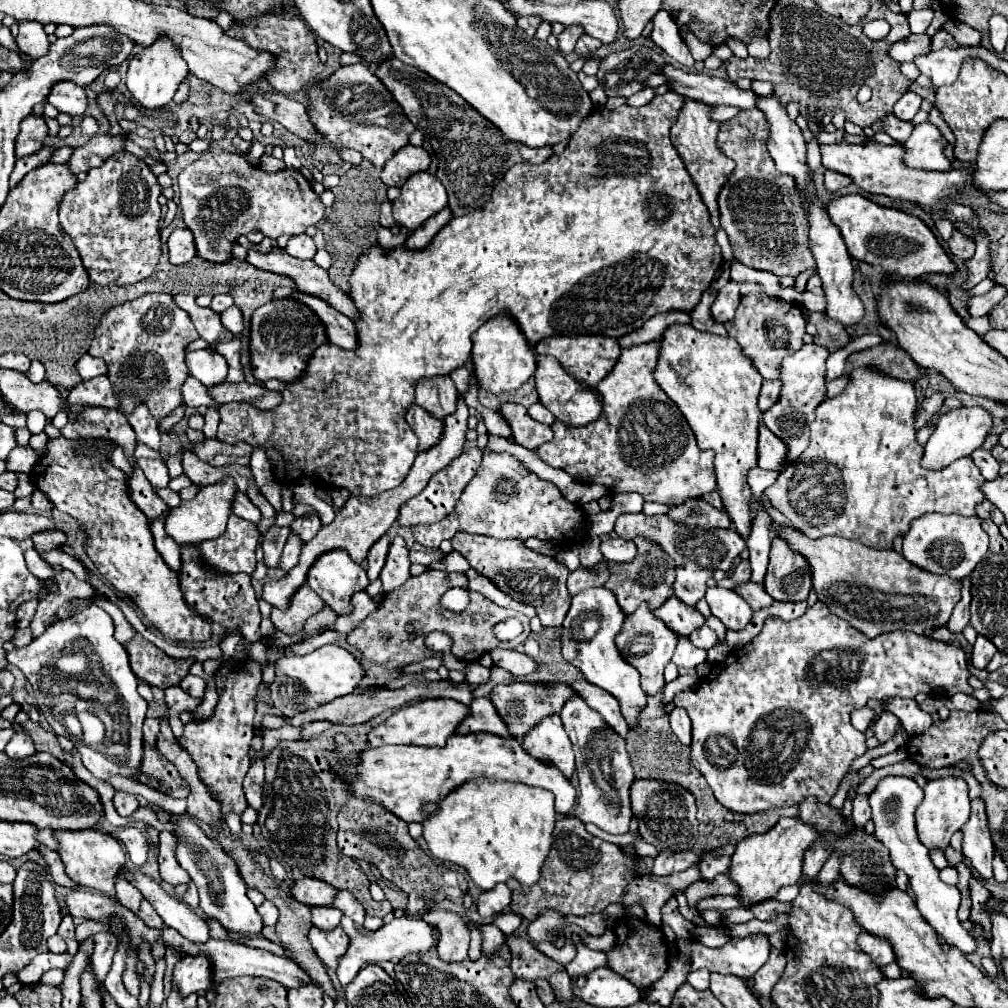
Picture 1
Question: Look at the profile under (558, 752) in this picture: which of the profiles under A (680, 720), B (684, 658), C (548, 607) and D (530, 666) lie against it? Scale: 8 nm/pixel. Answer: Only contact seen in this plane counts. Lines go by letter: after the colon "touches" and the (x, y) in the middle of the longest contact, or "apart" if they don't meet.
A: apart
B: apart
C: apart
D: apart

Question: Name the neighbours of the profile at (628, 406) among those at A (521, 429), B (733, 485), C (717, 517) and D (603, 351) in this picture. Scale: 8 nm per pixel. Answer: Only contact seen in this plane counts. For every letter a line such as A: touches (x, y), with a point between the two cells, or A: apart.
A: touches (549, 439)
B: touches (684, 416)
C: touches (684, 500)
D: touches (611, 369)

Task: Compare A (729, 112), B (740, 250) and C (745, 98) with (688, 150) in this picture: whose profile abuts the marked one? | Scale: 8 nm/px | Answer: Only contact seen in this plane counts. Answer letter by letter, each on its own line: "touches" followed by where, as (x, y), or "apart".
A: touches (712, 117)
B: touches (727, 175)
C: touches (698, 100)

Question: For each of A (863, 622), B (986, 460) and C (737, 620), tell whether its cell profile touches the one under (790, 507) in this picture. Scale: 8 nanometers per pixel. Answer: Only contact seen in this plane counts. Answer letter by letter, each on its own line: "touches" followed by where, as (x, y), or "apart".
A: touches (845, 538)
B: touches (978, 468)
C: apart

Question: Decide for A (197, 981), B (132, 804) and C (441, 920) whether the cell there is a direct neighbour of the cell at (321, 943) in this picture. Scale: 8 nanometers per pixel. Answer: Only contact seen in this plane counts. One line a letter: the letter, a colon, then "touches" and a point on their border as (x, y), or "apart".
A: apart
B: apart
C: apart

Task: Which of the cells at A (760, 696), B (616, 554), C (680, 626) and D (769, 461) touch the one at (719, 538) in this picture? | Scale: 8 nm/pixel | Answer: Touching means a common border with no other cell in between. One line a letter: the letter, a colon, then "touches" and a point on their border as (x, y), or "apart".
A: apart
B: touches (626, 539)
C: touches (683, 601)
D: apart

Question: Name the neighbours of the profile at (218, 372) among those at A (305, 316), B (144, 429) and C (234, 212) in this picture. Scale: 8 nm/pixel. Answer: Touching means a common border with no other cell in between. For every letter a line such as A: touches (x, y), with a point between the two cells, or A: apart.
A: apart
B: apart
C: apart

